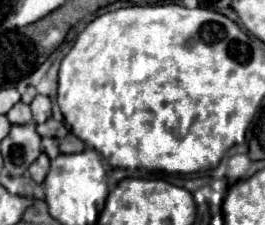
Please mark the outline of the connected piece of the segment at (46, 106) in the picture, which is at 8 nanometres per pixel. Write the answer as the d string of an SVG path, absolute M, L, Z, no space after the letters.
M36 96L30 104L30 110L32 110L32 118L36 124L42 124L46 122L50 116L52 116L52 110L50 110L50 98L48 96Z

